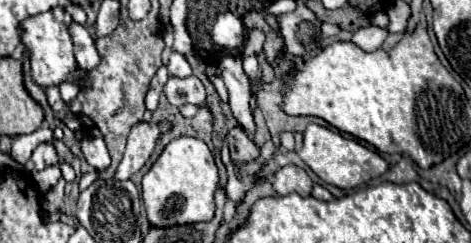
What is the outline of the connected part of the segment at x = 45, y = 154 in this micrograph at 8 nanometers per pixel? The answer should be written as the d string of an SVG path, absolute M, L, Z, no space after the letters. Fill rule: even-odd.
M41 143L35 151L33 151L33 157L29 159L27 163L27 171L29 173L35 173L35 171L41 171L49 165L57 165L57 153L55 153L55 147L49 145L49 143Z

